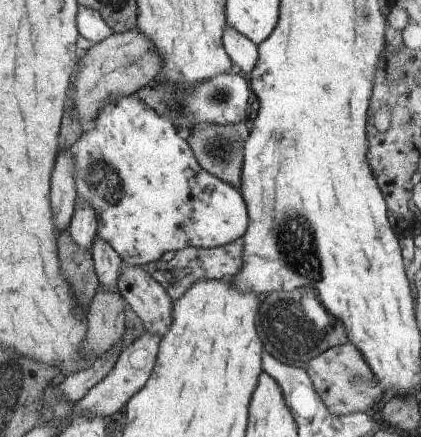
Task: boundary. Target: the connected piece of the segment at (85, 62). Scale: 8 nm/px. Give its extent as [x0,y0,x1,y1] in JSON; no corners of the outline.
[71,28,164,126]

